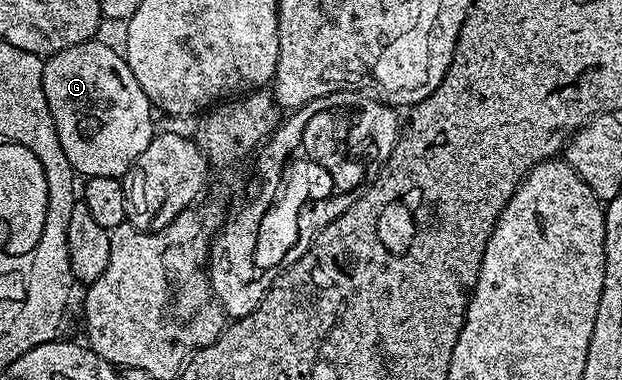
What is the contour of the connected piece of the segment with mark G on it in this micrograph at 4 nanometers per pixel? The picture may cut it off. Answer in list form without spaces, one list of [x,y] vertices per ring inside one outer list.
[[[86,40],[49,57],[42,65],[42,89],[60,146],[64,146],[75,173],[82,178],[122,178],[156,135],[155,113],[125,55],[100,41]]]

